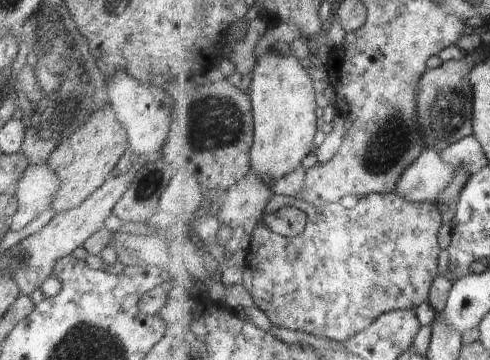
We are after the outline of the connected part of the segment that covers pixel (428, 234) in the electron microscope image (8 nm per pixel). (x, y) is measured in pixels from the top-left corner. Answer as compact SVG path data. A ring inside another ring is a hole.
M396 192L374 193L372 196L364 196L361 198L360 203L356 205L356 209L350 211L350 207L345 206L342 202L328 203L328 205L318 207L303 198L276 194L274 195L274 199L268 204L268 207L266 207L266 212L275 213L283 207L286 207L286 205L291 205L305 211L309 215L308 227L302 232L302 235L291 238L276 233L273 229L270 229L269 225L266 225L266 221L260 220L252 235L252 241L247 250L244 267L245 280L243 285L254 297L255 305L268 314L268 317L270 317L274 325L286 329L293 329L294 331L306 331L306 333L312 333L318 335L318 337L344 344L349 339L352 339L354 335L357 335L357 333L366 331L369 327L372 327L385 313L402 309L417 310L421 305L430 301L434 282L440 275L438 257L440 257L442 249L440 248L440 243L438 243L438 233L440 233L440 229L442 229L442 224L444 223L442 221L442 213L440 213L441 209L436 209L434 203L420 203L420 207L418 207L418 203L414 203L414 201L410 201L410 199L398 195Z

